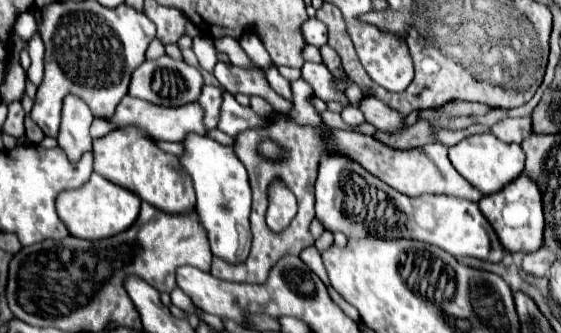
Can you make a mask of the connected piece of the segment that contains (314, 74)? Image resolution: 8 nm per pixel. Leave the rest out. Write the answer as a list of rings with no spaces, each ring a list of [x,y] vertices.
[[[306,61],[302,65],[302,77],[314,87],[316,95],[324,101],[340,101],[340,103],[346,103],[348,105],[348,99],[344,93],[336,91],[334,87],[334,77],[332,73],[324,67],[324,65],[318,65],[318,63],[312,63],[312,61]]]

